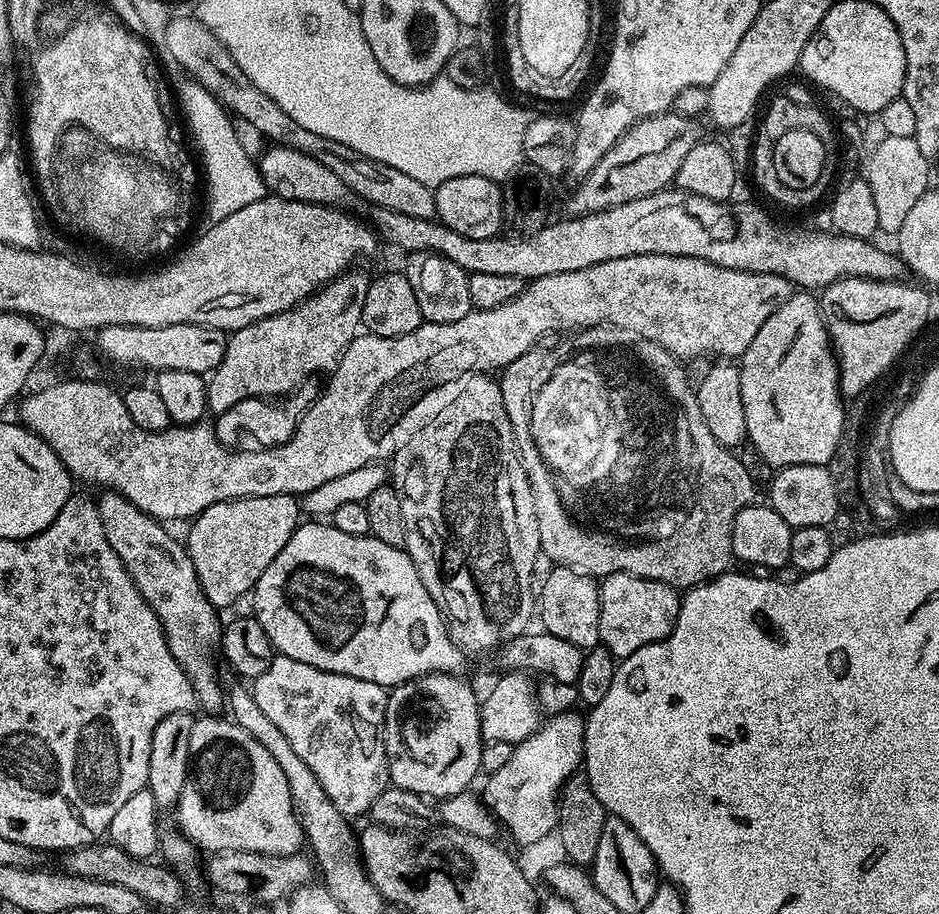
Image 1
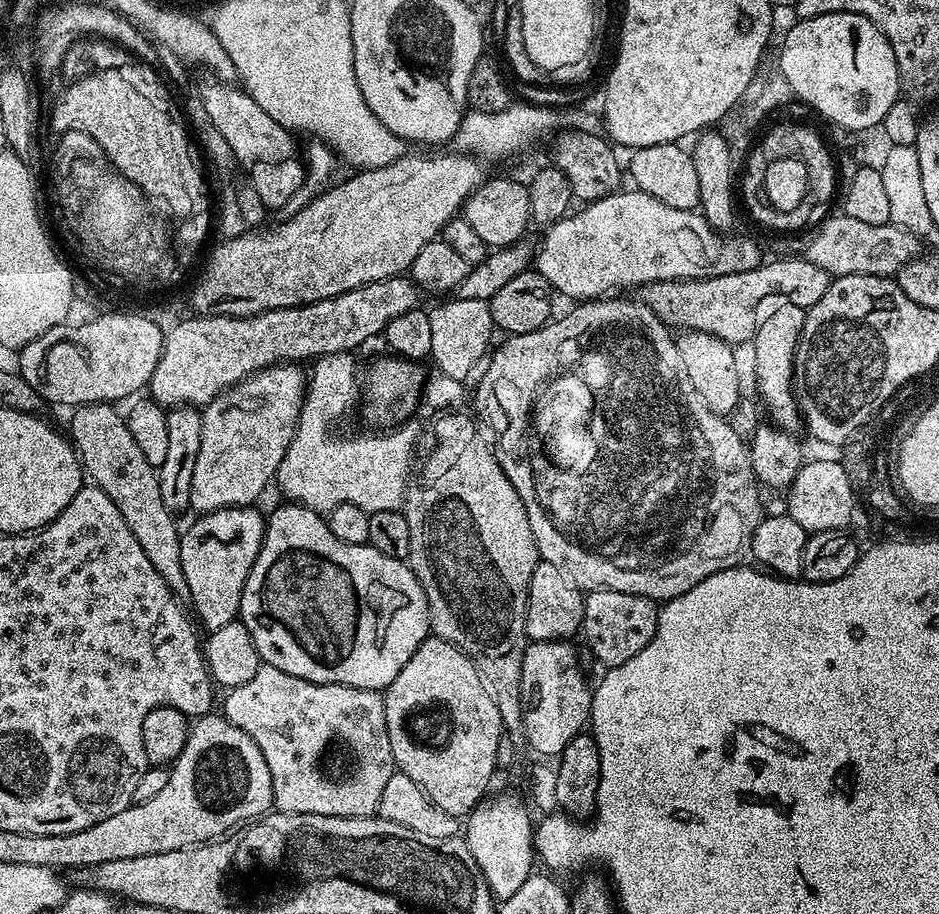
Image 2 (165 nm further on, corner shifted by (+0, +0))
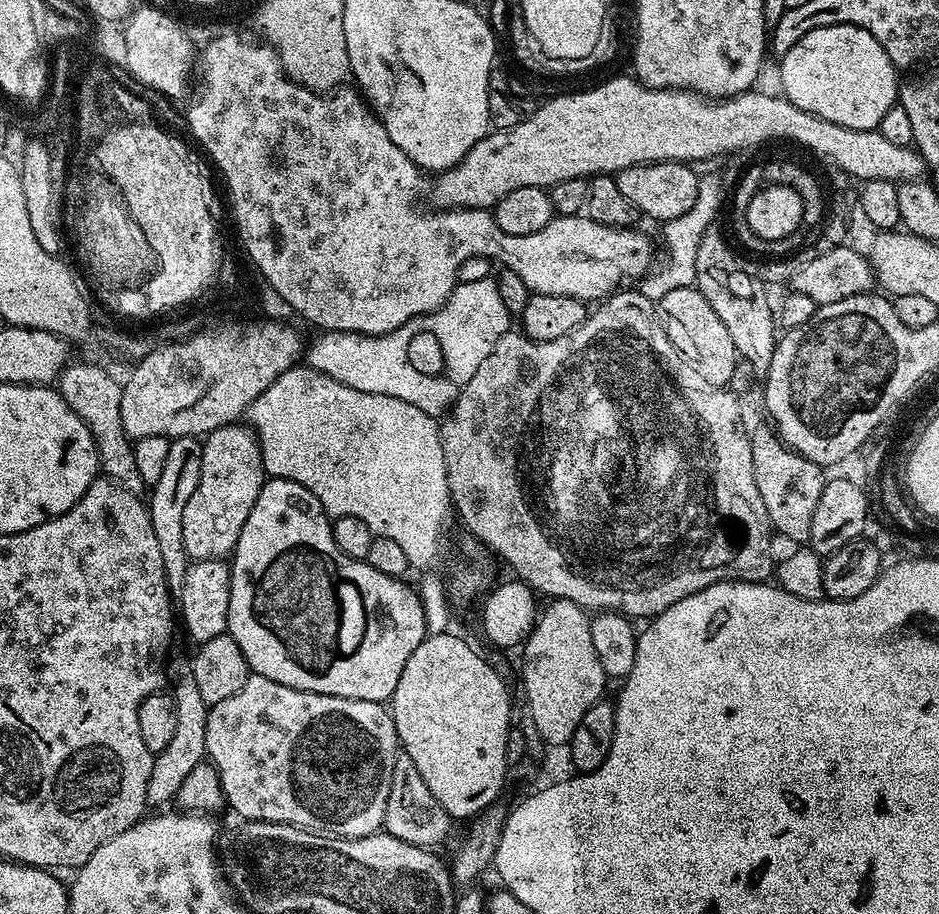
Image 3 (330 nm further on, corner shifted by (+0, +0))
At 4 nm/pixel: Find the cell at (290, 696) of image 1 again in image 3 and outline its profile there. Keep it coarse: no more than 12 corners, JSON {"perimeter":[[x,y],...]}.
{"perimeter":[[255,674],[206,718],[241,821],[383,829],[383,703]]}

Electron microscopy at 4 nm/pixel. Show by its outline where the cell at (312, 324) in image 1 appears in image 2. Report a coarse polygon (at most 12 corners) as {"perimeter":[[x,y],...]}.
{"perimeter":[[264,368],[203,405],[196,514],[276,479],[306,372]]}

